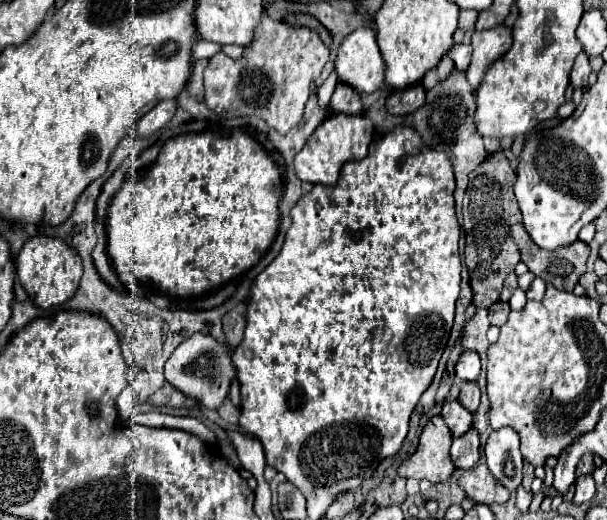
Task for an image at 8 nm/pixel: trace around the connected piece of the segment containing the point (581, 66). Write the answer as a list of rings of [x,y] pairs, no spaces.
[[[581,52],[575,60],[575,66],[571,70],[571,86],[573,88],[581,88],[585,90],[587,88],[587,78],[591,74],[591,66],[589,66],[589,58]]]

